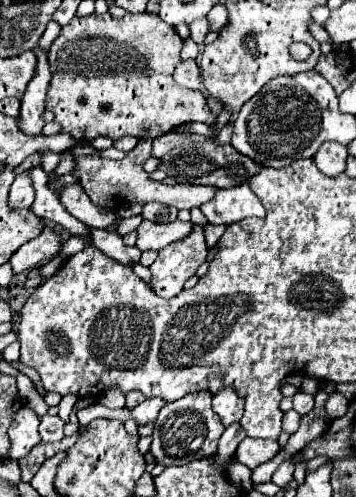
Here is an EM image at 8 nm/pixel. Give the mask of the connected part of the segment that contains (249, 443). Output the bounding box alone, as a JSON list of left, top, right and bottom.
[235,438,279,468]

